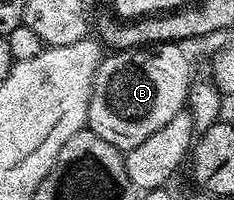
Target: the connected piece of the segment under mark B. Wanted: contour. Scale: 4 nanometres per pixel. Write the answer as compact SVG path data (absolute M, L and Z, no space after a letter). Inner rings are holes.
M177 42L110 52L103 57L94 77L88 129L123 152L144 144L152 132L164 128L172 116L183 113L190 100L190 58Z

